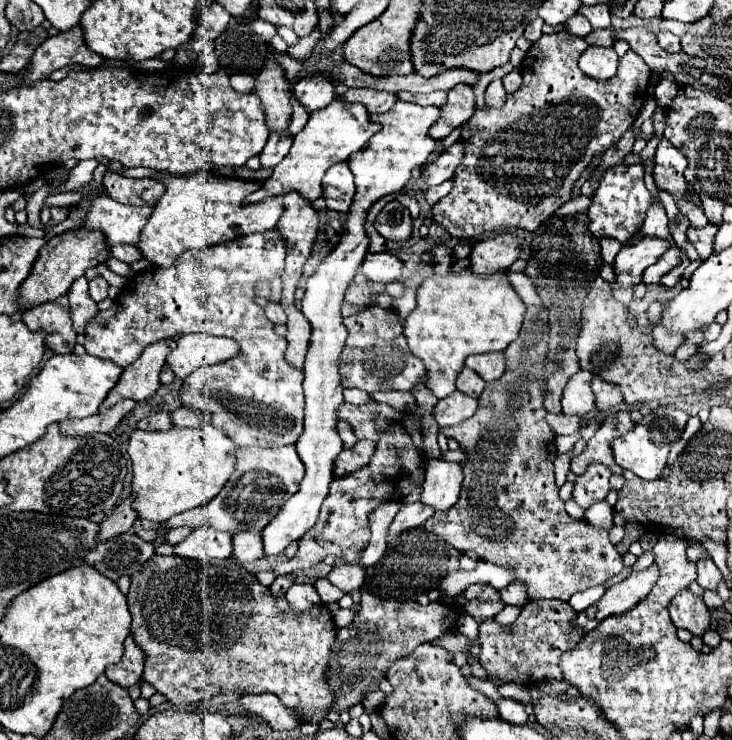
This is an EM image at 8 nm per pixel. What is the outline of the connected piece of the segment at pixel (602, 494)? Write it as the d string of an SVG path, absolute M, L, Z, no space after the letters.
M590 466L586 470L586 474L578 476L574 482L574 490L572 490L572 500L588 510L592 504L602 502L608 494L608 480L610 480L610 470L606 470L606 466Z

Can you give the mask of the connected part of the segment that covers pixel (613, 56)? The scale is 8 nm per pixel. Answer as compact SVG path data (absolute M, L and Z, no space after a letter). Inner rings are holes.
M588 46L578 60L580 70L594 80L610 80L618 68L618 54L614 48Z

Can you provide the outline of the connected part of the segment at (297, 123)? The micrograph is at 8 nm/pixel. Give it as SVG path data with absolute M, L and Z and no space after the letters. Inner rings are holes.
M292 96L292 102L294 102L294 118L290 120L290 130L292 130L292 134L298 134L306 126L310 114L308 114L308 110L302 110L302 106L298 106L294 96Z

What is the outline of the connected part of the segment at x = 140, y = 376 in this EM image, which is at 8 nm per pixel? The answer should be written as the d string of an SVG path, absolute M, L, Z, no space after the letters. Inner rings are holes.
M162 340L150 344L140 358L136 358L130 366L126 366L120 374L118 384L114 390L106 396L106 402L102 402L100 412L114 406L118 400L130 398L130 400L146 400L150 398L158 388L160 380L158 374L166 362L166 354L174 348L174 340Z

